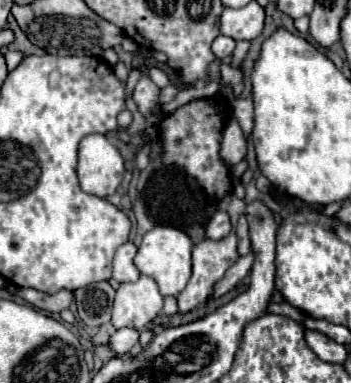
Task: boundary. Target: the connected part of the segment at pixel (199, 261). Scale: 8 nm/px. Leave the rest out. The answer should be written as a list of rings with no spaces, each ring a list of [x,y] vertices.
[[[231,231],[231,235],[221,241],[203,239],[201,243],[197,243],[193,247],[193,275],[185,289],[177,295],[179,311],[187,313],[199,307],[199,303],[203,303],[211,295],[213,285],[237,259],[239,253],[235,231]]]

